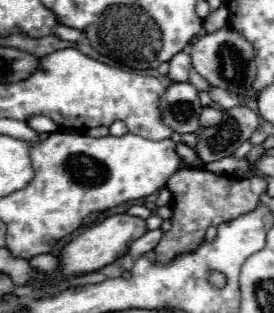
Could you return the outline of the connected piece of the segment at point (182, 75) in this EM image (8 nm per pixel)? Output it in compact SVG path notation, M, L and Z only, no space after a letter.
M179 52L169 60L169 78L171 82L187 82L189 76L189 68L191 68L191 58L187 52Z

